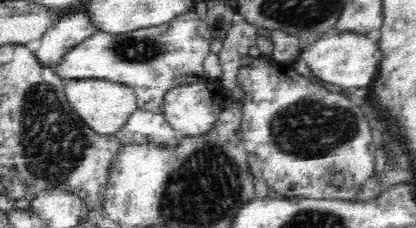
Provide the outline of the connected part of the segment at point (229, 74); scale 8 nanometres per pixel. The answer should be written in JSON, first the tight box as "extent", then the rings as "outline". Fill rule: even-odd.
{"extent":[219,18,257,84],"outline":[[[235,18],[232,26],[228,28],[226,39],[219,52],[219,62],[221,63],[222,76],[220,84],[232,82],[236,77],[236,70],[239,69],[240,58],[248,55],[248,49],[255,44],[257,27],[244,18]]]}

